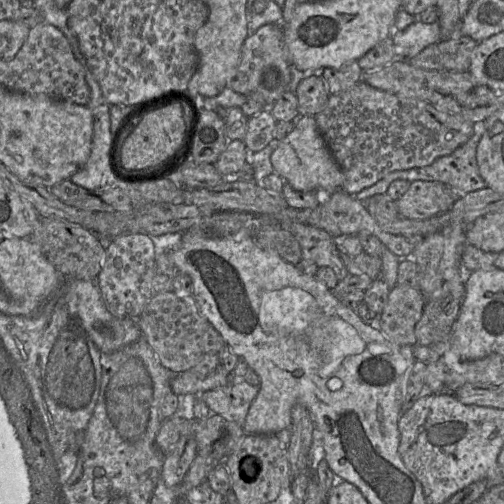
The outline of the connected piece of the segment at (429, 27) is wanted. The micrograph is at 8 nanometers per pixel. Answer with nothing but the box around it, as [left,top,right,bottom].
[393,21,441,59]

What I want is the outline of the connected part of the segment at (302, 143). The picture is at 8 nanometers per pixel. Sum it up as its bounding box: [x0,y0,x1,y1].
[271,115,344,194]

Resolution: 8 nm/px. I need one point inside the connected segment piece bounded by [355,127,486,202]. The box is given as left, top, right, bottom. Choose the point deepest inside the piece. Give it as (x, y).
(459, 170)

